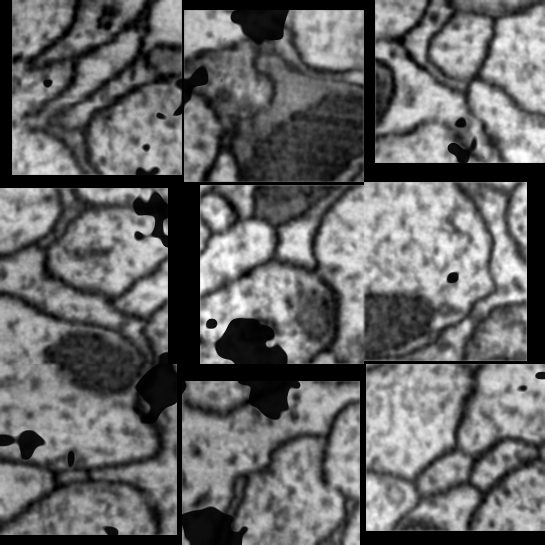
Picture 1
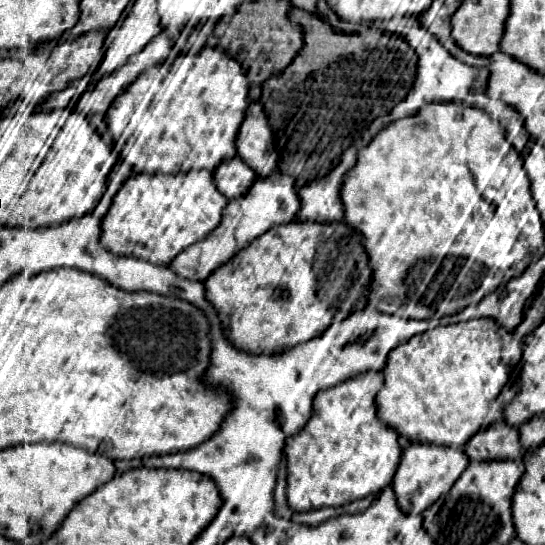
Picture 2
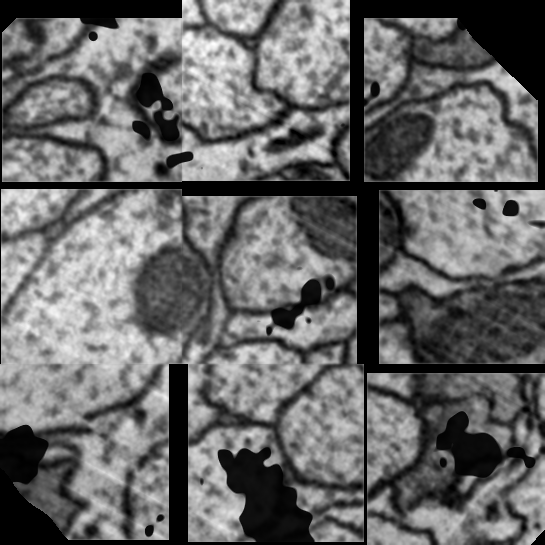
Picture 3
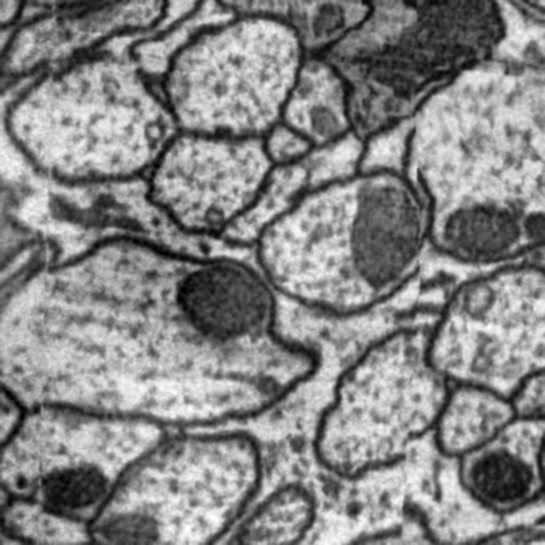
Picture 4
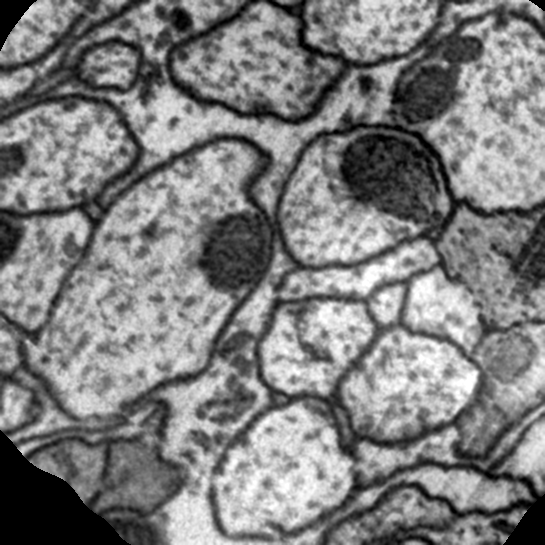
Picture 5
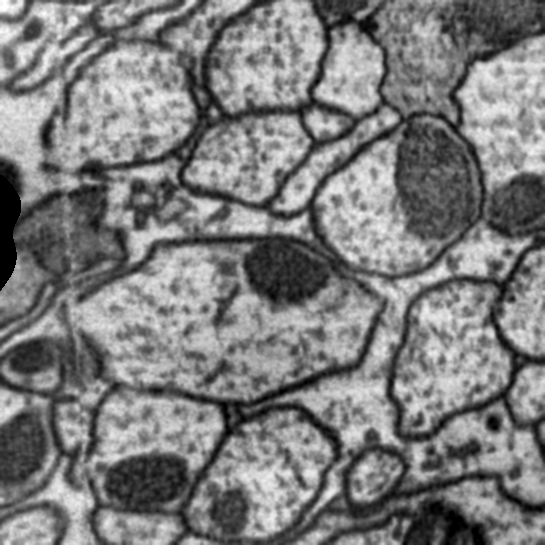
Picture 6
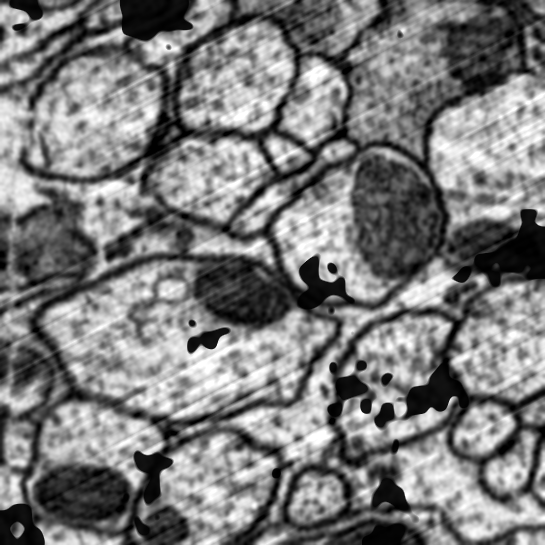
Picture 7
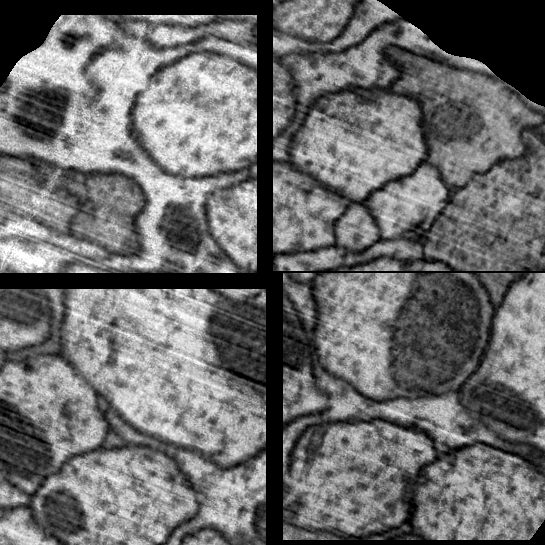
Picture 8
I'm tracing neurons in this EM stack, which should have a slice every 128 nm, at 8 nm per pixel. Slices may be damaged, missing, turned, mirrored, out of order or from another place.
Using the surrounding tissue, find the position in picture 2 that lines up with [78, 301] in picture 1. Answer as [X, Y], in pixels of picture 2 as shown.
[118, 275]

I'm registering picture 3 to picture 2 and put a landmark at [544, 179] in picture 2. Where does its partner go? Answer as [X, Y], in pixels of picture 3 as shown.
[526, 144]

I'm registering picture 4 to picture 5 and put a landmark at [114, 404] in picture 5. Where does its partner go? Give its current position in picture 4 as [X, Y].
[47, 287]

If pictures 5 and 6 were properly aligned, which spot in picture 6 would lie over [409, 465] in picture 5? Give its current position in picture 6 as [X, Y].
[191, 17]

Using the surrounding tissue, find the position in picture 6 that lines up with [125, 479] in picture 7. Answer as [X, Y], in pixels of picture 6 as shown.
[198, 456]

